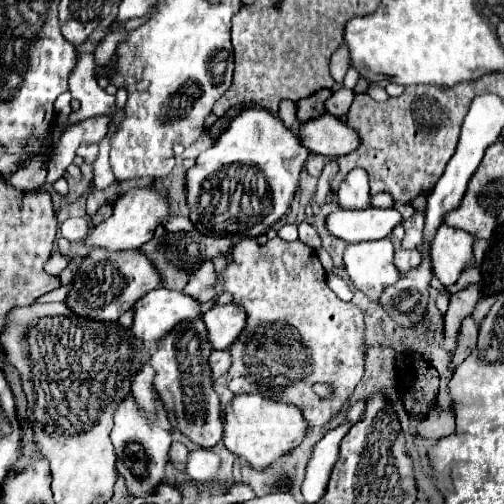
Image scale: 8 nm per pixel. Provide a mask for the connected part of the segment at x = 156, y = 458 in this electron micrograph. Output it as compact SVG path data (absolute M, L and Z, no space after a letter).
M130 394L120 402L114 412L114 428L112 428L112 444L116 450L116 470L126 480L126 488L132 496L146 496L152 494L154 488L164 478L164 466L168 464L168 450L172 444L170 432L162 430L160 426L148 422L146 414L142 412L136 398Z

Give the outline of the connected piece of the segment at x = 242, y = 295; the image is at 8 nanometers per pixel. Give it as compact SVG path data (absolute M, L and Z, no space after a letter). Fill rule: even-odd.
M278 236L266 244L258 244L254 238L244 238L232 248L232 264L228 264L222 272L220 288L224 292L232 292L232 304L242 306L246 312L246 326L228 350L232 354L232 366L228 368L228 388L234 394L254 392L272 400L290 402L302 410L310 426L322 426L330 422L364 376L364 316L358 306L342 302L328 288L326 272L316 252L298 240L286 242ZM314 384L332 386L332 396L316 396L312 390Z

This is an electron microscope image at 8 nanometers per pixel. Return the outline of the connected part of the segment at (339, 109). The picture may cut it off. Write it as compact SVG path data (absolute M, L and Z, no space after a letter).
M340 88L328 98L326 112L330 112L332 116L346 116L348 110L350 110L352 100L354 100L354 92L346 90L346 88Z

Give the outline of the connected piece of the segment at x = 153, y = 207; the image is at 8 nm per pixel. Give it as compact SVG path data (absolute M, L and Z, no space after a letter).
M138 186L128 190L124 196L114 206L114 212L110 218L106 218L102 224L94 226L88 236L82 240L82 244L90 248L106 248L110 252L120 252L120 250L136 250L142 244L146 244L152 236L158 224L164 224L170 214L168 200L160 196L154 186Z

